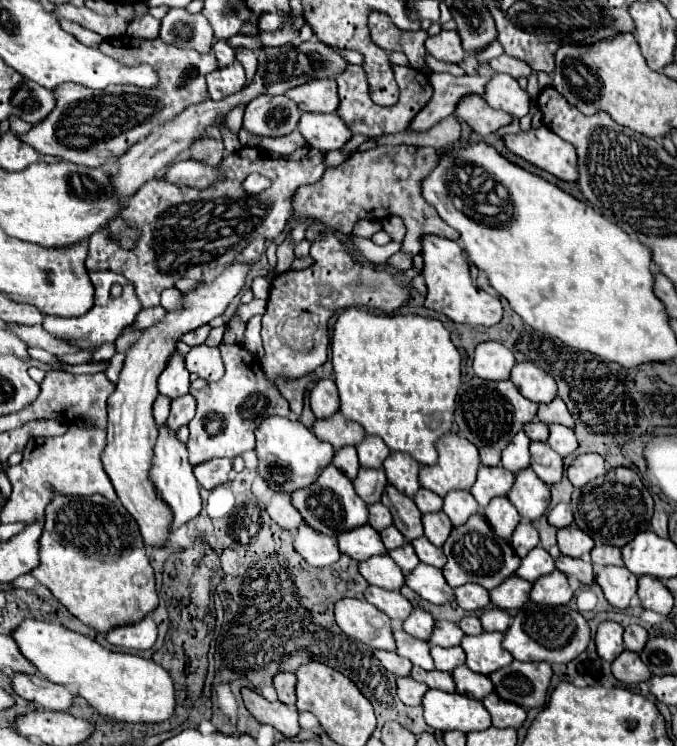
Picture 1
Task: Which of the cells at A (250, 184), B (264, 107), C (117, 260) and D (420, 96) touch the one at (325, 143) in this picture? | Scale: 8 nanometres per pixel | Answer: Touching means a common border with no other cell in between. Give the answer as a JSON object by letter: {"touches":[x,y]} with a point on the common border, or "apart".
{"A":"apart","B":{"touches":[298,120]},"C":{"touches":[315,147]},"D":{"touches":[345,122]}}

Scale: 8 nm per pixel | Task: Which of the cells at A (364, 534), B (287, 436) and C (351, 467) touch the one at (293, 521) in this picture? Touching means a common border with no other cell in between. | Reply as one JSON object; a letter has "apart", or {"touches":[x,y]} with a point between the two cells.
{"A":"apart","B":{"touches":[281,491]},"C":"apart"}

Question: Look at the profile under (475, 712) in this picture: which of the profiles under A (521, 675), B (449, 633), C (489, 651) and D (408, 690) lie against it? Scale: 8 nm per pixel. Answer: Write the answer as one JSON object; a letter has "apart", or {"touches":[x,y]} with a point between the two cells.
{"A":"apart","B":"apart","C":"apart","D":{"touches":[424,695]}}

